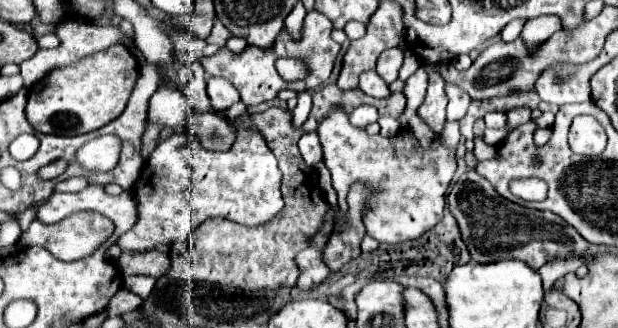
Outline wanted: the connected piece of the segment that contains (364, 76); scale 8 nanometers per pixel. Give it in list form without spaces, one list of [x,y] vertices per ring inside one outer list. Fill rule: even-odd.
[[[368,70],[368,72],[360,74],[358,90],[362,90],[364,94],[368,94],[372,98],[386,98],[386,96],[390,96],[388,84],[374,70]]]

